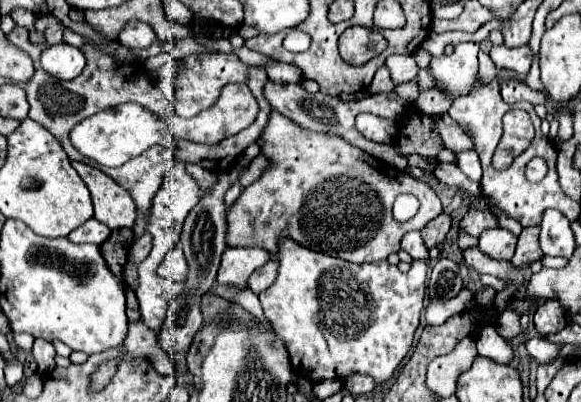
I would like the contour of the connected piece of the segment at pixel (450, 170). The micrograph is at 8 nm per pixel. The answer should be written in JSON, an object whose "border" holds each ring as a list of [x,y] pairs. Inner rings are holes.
{"border":[[[439,163],[439,165],[435,167],[435,175],[437,175],[437,179],[439,179],[441,183],[445,183],[447,187],[463,189],[463,191],[467,191],[467,193],[471,193],[471,195],[479,195],[479,191],[481,191],[479,183],[469,181],[469,179],[461,173],[461,169],[459,169],[457,165]]]}

